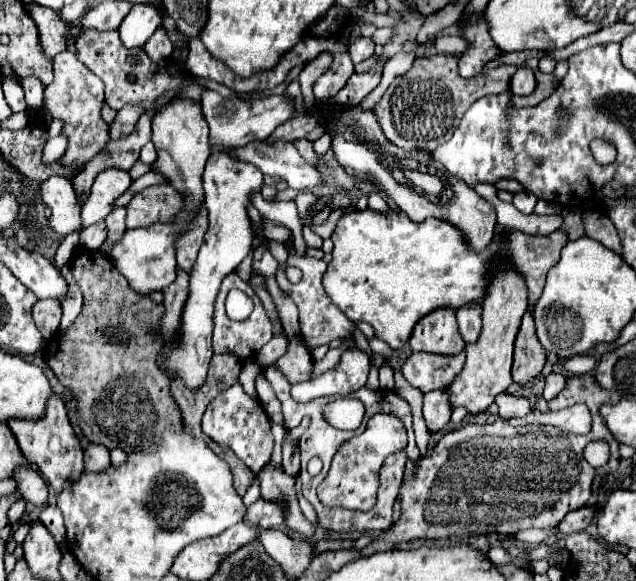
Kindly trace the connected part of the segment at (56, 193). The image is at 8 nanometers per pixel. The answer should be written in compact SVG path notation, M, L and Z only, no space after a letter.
M51 176L49 182L41 184L41 198L47 206L55 206L55 212L49 218L49 228L59 234L67 236L71 232L81 232L81 206L77 204L73 186L69 180L61 176Z

